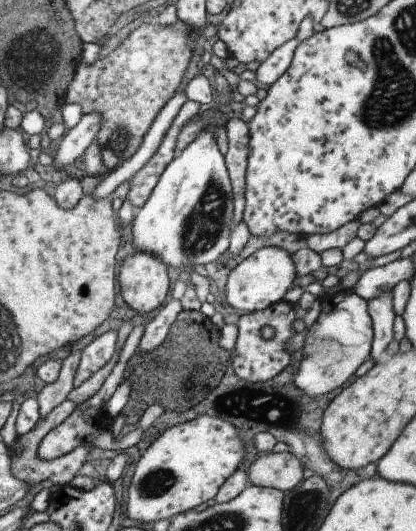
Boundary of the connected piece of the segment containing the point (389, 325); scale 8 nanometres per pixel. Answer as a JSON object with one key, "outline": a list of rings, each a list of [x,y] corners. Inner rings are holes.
{"outline":[[[387,290],[367,300],[368,312],[372,319],[374,331],[370,357],[375,364],[382,364],[389,357],[385,355],[387,345],[393,341],[393,320],[396,313],[394,310],[392,291]]]}

